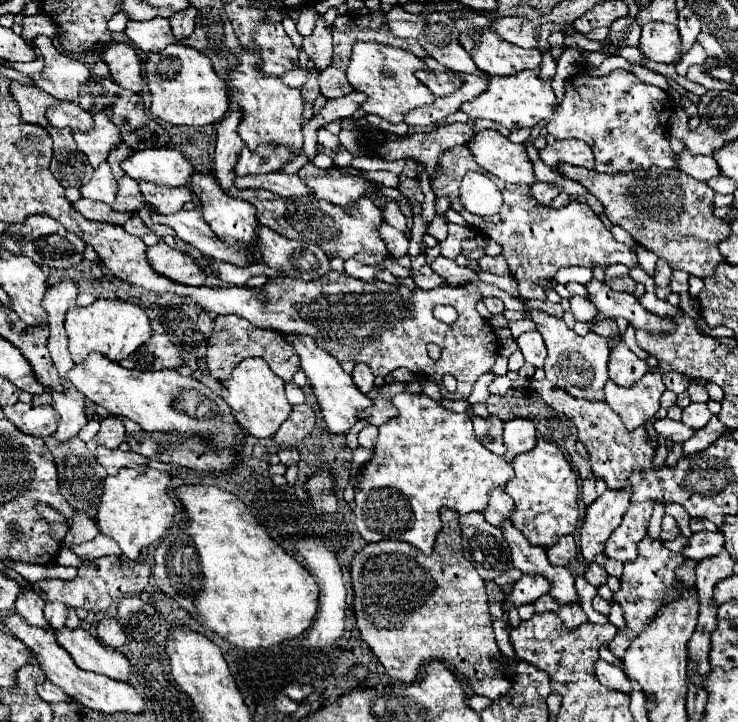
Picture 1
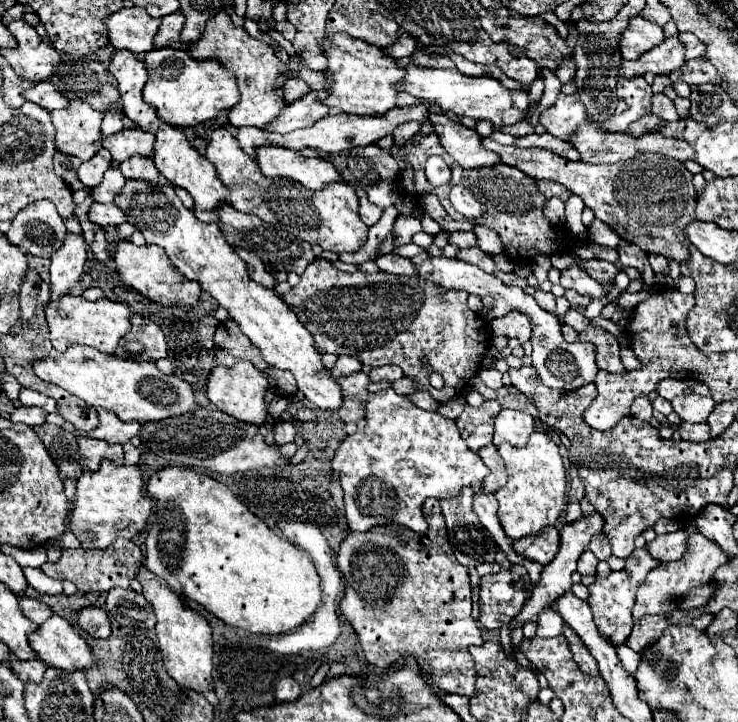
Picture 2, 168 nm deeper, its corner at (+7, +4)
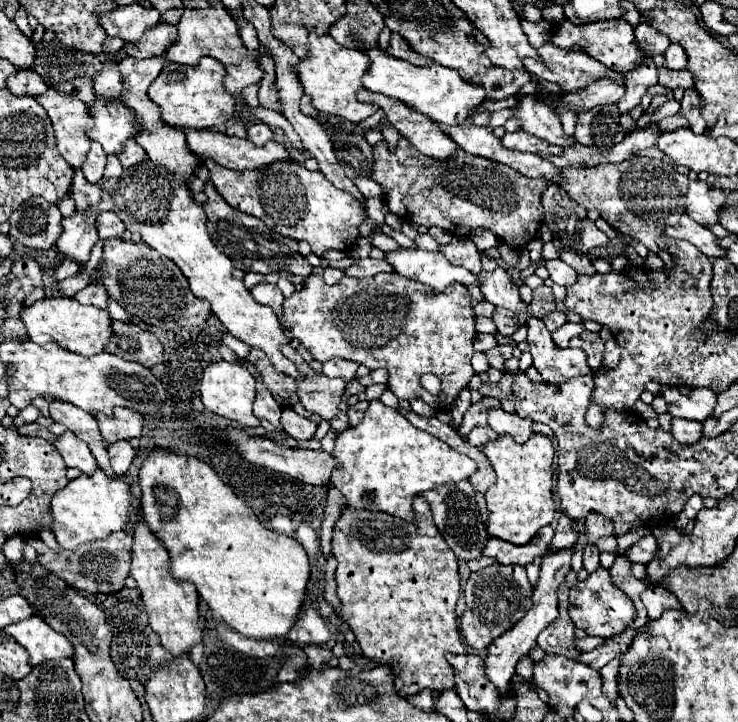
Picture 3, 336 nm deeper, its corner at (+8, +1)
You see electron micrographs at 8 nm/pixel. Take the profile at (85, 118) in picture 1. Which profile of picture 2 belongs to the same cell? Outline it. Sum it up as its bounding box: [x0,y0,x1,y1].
[23,81,69,111]

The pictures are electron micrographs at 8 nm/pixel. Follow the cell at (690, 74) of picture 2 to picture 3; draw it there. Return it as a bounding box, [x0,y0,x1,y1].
[658,66,694,90]

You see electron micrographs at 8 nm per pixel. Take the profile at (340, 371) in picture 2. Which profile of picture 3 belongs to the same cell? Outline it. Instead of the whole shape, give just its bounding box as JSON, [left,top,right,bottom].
[322,358,358,378]

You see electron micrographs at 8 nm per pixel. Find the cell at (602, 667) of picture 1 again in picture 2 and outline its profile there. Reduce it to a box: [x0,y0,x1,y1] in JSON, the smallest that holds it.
[563,625,599,675]

